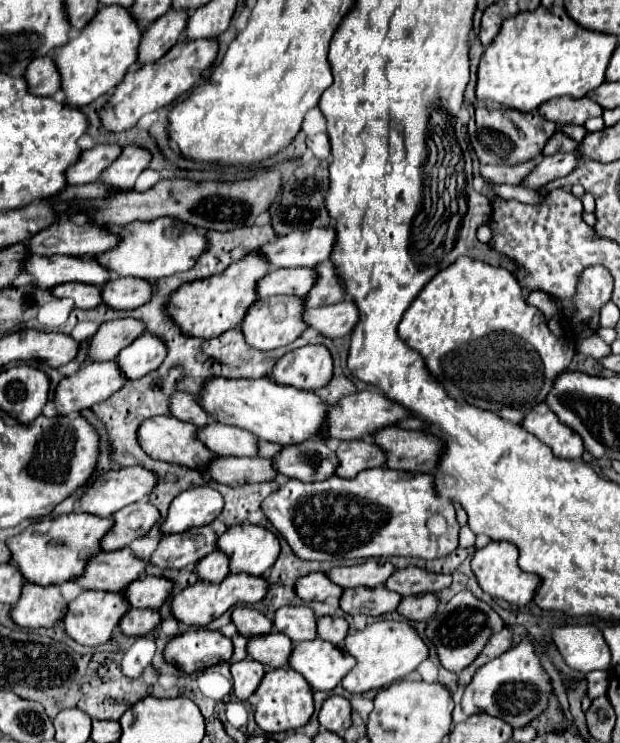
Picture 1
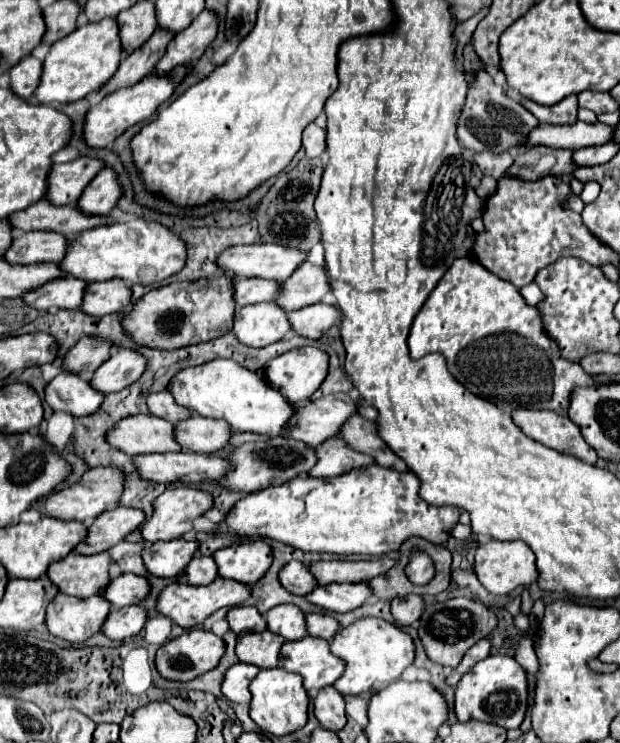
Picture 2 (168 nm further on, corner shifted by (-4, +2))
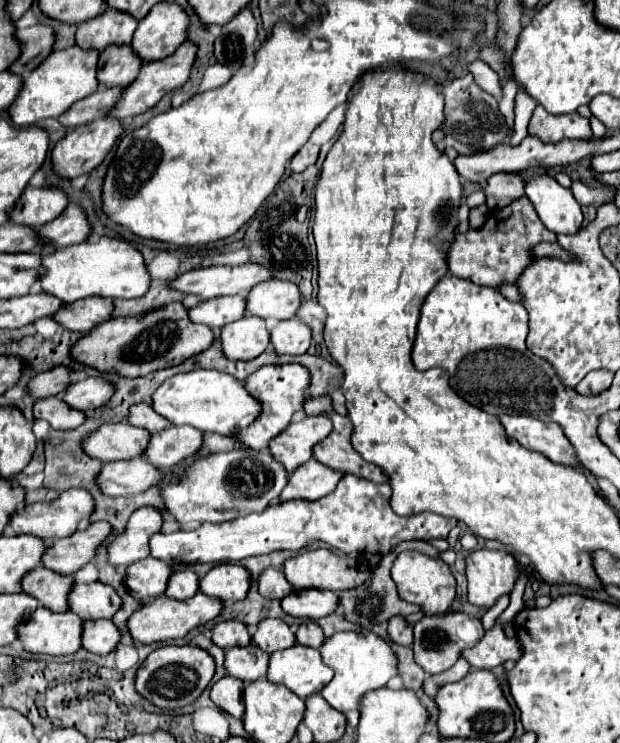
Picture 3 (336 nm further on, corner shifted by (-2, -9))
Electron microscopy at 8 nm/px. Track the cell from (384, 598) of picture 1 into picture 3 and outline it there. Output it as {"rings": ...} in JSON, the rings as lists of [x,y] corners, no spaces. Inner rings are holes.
{"rings":[[[307,589],[301,593],[293,593],[281,601],[281,607],[285,613],[293,617],[303,617],[303,619],[321,619],[321,617],[307,617],[307,615],[331,615],[339,607],[339,595],[333,591],[315,591]]]}

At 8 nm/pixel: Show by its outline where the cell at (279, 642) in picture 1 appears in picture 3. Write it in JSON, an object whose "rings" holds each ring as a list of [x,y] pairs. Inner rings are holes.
{"rings":[[[255,643],[247,647],[229,647],[225,651],[225,667],[229,675],[251,683],[257,679],[265,679],[269,655],[259,647],[255,647]]]}

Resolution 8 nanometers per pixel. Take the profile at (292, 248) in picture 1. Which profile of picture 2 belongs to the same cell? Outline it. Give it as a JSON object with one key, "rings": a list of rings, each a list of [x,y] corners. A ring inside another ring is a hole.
{"rings":[[[251,244],[223,250],[217,256],[217,266],[223,274],[235,278],[267,278],[281,282],[287,280],[305,258],[305,252],[281,244]]]}

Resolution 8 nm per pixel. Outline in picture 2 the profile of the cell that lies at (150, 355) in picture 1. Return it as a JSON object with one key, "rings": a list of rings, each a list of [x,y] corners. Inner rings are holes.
{"rings":[[[121,350],[95,370],[89,384],[97,392],[111,394],[133,384],[143,372],[145,372],[145,358],[133,350]]]}

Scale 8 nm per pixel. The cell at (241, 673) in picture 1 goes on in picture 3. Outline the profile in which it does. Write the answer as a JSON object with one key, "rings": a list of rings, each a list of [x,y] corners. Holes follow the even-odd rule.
{"rings":[[[231,675],[219,679],[211,687],[211,701],[233,717],[243,715],[243,683]]]}

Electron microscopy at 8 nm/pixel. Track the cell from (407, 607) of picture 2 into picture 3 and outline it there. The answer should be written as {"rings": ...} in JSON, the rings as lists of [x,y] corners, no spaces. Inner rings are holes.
{"rings":[[[397,615],[395,619],[389,619],[389,629],[387,631],[389,631],[391,641],[395,641],[399,645],[411,645],[413,643],[413,627],[401,615]]]}

